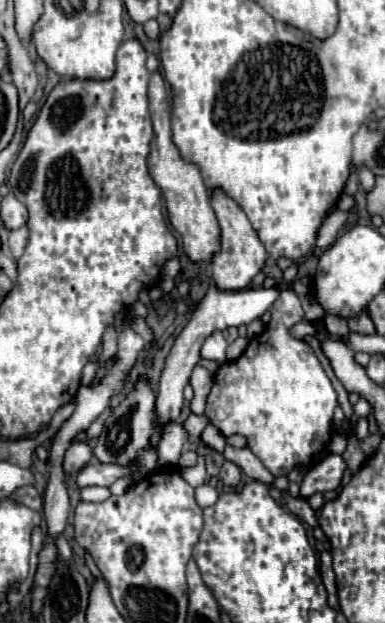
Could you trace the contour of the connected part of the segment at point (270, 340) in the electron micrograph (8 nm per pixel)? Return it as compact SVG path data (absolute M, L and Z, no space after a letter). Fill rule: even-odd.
M283 291L283 295L275 301L275 307L271 307L271 321L265 325L263 333L249 340L247 349L239 359L227 361L217 369L213 389L207 397L205 417L209 423L215 425L225 437L243 435L249 449L261 459L273 477L287 477L293 467L309 465L313 455L329 447L333 435L333 411L339 405L337 391L333 389L311 345L291 335L291 327L303 319L305 313L299 297L293 291Z

